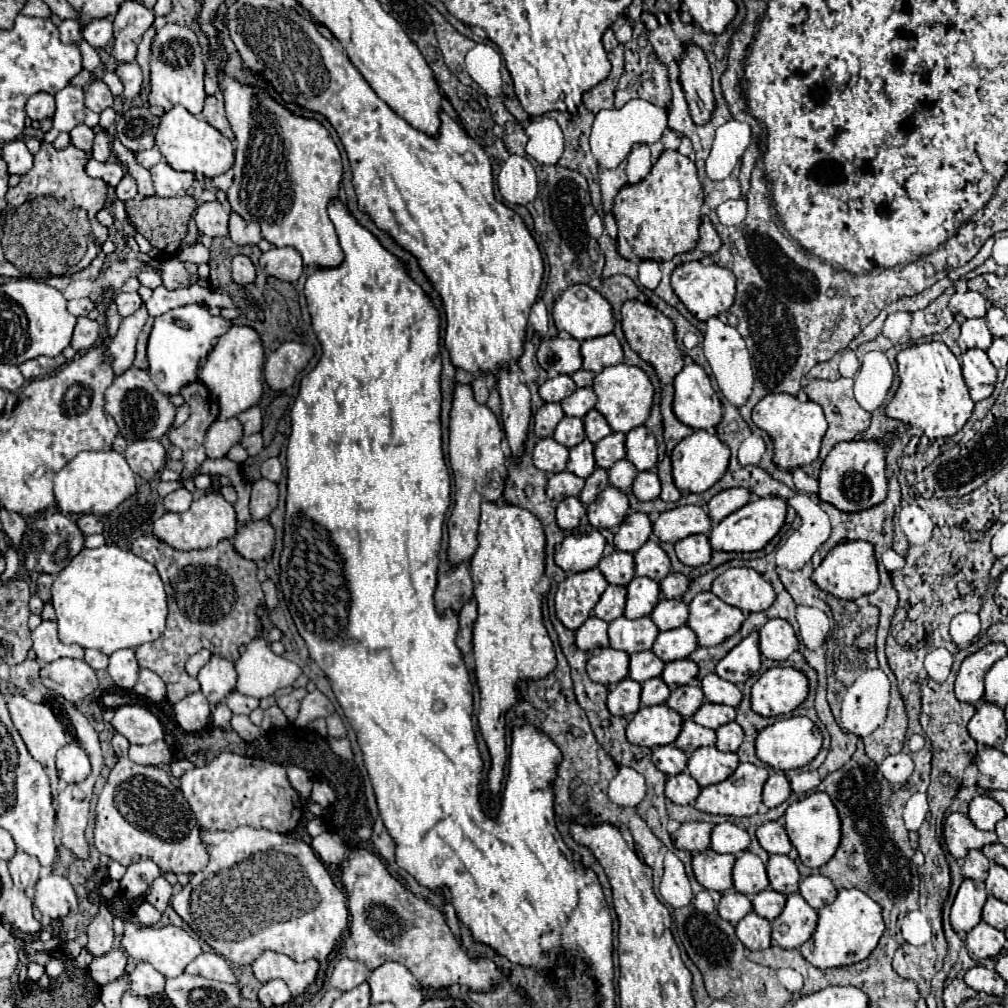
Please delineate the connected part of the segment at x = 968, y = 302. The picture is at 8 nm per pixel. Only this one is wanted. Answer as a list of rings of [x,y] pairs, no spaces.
[[[966,291],[966,293],[954,293],[950,299],[950,311],[962,313],[964,317],[984,317],[986,315],[986,299],[976,293],[976,291]]]

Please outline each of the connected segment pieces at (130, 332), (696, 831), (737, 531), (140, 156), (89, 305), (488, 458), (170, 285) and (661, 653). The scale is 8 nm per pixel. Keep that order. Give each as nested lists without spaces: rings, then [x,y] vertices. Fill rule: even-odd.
[[[140,307],[136,313],[122,319],[122,325],[120,325],[116,337],[112,339],[112,343],[108,347],[108,351],[114,355],[114,373],[116,375],[124,373],[126,369],[132,367],[132,361],[136,357],[136,339],[138,339],[138,333],[142,331],[146,319],[148,319],[146,307]]]
[[[682,823],[672,833],[674,847],[690,853],[704,851],[710,845],[710,831],[712,831],[710,823]]]
[[[780,497],[752,499],[738,511],[722,519],[710,533],[710,545],[714,551],[760,551],[784,525],[786,501]]]
[[[152,147],[152,149],[148,149],[148,151],[140,151],[140,153],[136,153],[136,159],[138,159],[138,163],[140,163],[142,167],[150,169],[150,167],[154,167],[154,165],[162,159],[162,155],[160,155],[158,147]]]
[[[74,299],[74,301],[68,301],[68,311],[74,317],[86,317],[92,309],[94,309],[94,303],[90,299]]]
[[[456,383],[454,387],[454,401],[450,411],[450,465],[454,471],[454,509],[448,521],[450,545],[448,557],[452,563],[468,561],[478,547],[478,521],[480,521],[480,503],[482,501],[498,501],[504,491],[506,481],[506,457],[500,449],[504,433],[496,415],[486,407],[476,403],[474,391],[470,385]]]
[[[176,257],[172,259],[166,259],[160,263],[158,267],[158,273],[162,277],[162,285],[170,291],[178,289],[178,287],[186,287],[186,285],[200,285],[200,287],[208,287],[208,279],[192,279],[190,273],[186,271],[184,263]]]
[[[684,625],[678,629],[658,633],[652,645],[652,653],[660,657],[664,663],[670,663],[676,659],[686,659],[696,647],[698,647],[696,633]]]

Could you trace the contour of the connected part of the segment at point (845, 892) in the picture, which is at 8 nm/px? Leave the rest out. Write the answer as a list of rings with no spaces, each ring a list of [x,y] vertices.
[[[840,889],[834,903],[824,905],[818,911],[818,925],[814,935],[800,947],[802,957],[818,967],[844,967],[864,961],[878,945],[882,933],[884,933],[884,919],[882,919],[882,907],[870,899],[860,889]]]

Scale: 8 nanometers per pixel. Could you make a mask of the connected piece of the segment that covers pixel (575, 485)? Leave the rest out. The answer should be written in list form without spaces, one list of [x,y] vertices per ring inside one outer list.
[[[568,471],[554,473],[554,475],[550,475],[550,479],[548,479],[546,495],[548,495],[552,501],[560,501],[560,499],[564,499],[564,497],[578,495],[578,493],[582,491],[582,485],[584,485],[584,481],[582,481],[580,477],[576,477],[574,473],[568,473]]]

